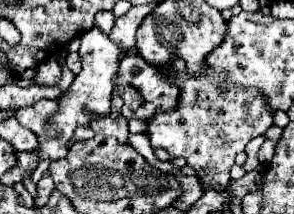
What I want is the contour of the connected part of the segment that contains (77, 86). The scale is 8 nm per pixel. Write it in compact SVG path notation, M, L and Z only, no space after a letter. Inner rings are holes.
M92 28L88 34L80 36L80 60L82 60L82 72L74 78L72 86L68 88L68 94L58 100L58 114L48 122L48 130L38 136L38 146L34 148L38 152L38 160L60 160L66 158L70 150L70 140L74 136L74 130L84 126L88 128L88 116L82 114L82 110L92 110L94 114L110 114L110 94L112 94L112 76L118 72L120 64L120 48L100 30Z

